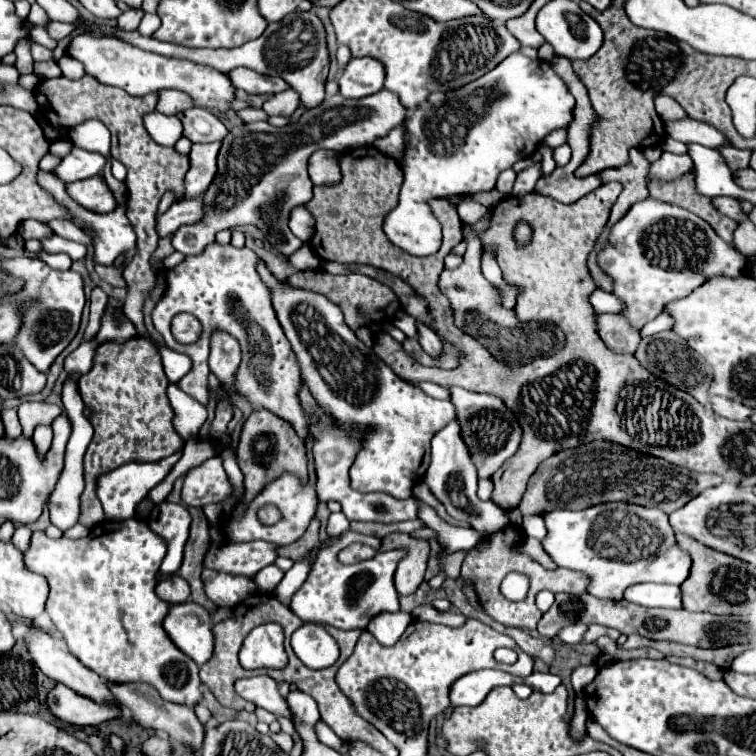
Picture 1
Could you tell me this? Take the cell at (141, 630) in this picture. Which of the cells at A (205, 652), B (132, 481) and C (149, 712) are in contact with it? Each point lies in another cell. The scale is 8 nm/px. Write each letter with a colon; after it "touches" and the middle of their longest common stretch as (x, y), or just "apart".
A: touches (173, 641)
B: touches (120, 520)
C: touches (156, 691)

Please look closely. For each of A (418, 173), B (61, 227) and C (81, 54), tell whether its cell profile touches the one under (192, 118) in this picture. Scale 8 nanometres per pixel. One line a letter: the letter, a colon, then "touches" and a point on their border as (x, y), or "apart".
A: apart
B: apart
C: touches (202, 107)

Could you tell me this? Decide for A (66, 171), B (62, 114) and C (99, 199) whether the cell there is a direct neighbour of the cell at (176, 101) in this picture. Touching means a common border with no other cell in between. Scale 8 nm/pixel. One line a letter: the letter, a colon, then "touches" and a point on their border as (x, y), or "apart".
A: apart
B: touches (158, 99)
C: apart

